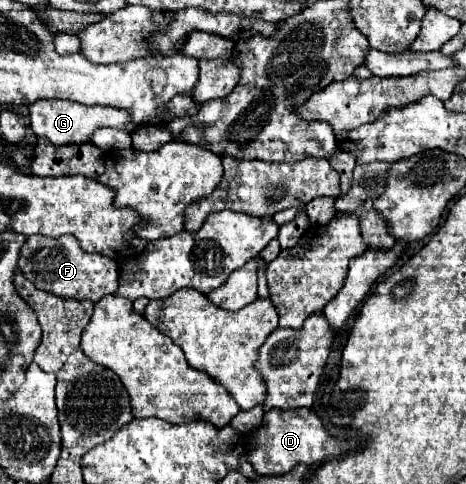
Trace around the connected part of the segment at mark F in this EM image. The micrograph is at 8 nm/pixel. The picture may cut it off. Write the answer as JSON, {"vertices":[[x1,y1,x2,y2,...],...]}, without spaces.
{"vertices":[[28,236,22,250,18,268,36,288,52,292,64,300,92,300,98,302,106,294,118,290,118,264,100,254,86,254,74,236]]}

